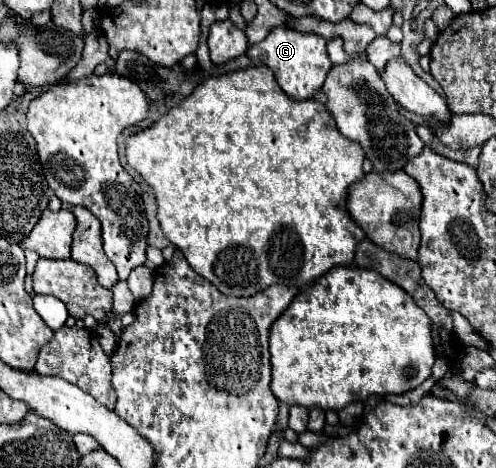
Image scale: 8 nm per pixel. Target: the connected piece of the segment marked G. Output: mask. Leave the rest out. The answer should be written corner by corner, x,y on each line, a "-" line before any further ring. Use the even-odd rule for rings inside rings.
284,25
274,27
264,41
250,45
248,57
258,59
260,63
268,65
274,71
276,81
282,87
282,91
286,95
290,95
292,99
298,99
298,101
314,97
316,91
320,91
328,71
332,69
332,61
330,61
328,51
326,51
326,39
324,37
312,35
312,33
302,33
302,31
284,27

